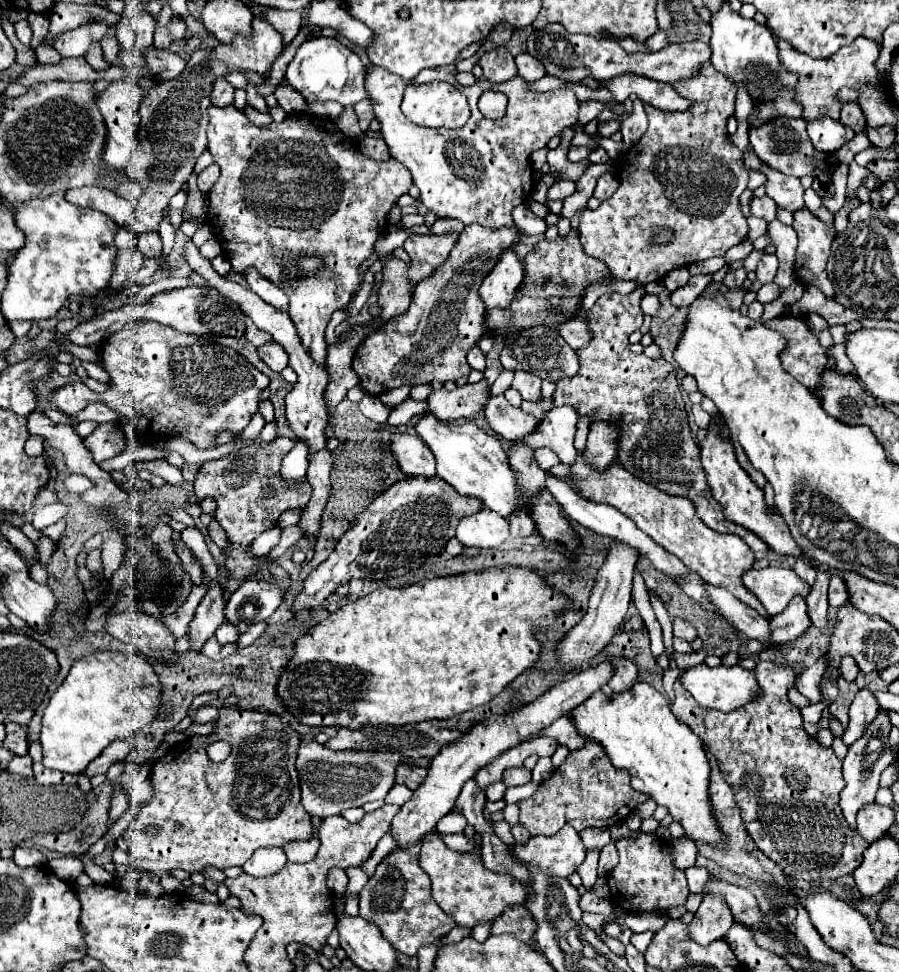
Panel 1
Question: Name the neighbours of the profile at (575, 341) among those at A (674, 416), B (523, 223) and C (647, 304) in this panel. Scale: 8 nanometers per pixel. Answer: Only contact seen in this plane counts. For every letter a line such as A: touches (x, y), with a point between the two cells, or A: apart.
A: touches (589, 331)
B: apart
C: apart

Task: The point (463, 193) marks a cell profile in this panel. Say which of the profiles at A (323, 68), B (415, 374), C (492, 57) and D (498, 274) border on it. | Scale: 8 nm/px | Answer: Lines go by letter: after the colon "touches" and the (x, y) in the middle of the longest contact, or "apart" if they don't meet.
A: touches (364, 85)
B: touches (489, 227)
C: touches (498, 82)
D: apart

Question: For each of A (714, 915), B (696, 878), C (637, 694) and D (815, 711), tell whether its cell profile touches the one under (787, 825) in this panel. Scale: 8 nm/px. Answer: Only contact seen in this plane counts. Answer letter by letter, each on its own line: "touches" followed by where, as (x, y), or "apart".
A: apart
B: apart
C: touches (688, 726)
D: touches (801, 716)

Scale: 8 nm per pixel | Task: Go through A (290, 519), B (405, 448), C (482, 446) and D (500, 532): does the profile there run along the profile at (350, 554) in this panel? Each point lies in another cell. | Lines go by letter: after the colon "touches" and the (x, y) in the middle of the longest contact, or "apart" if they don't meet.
A: apart
B: touches (420, 475)
C: touches (459, 492)
D: touches (465, 516)

